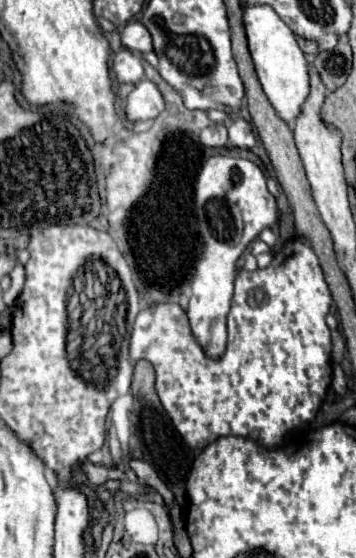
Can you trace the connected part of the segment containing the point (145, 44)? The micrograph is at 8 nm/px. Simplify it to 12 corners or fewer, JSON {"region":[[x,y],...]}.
{"region":[[141,22],[121,32],[125,48],[139,54],[153,50],[151,34]]}

